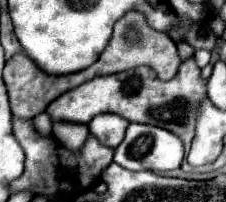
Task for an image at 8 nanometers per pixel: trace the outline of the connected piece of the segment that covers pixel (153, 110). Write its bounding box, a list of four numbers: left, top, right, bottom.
[45,58,207,150]

